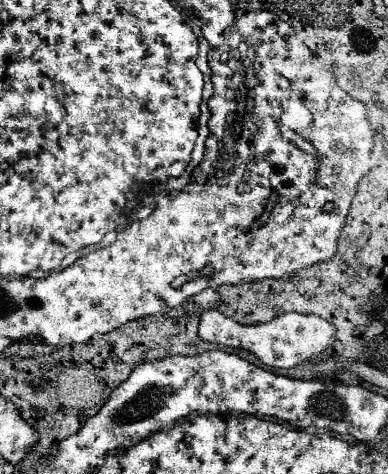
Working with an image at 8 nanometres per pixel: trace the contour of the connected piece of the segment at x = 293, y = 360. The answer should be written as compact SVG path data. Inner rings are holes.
M212 307L200 315L198 335L210 343L246 349L246 351L254 353L268 367L296 367L296 365L324 353L334 343L336 327L318 315L304 315L304 313L282 313L268 323L242 325Z

